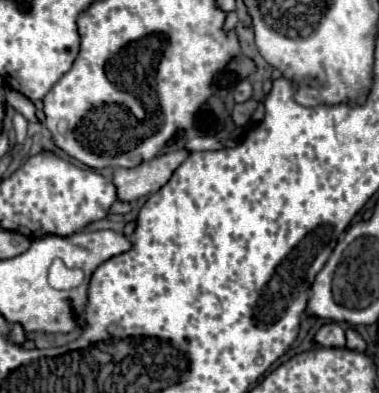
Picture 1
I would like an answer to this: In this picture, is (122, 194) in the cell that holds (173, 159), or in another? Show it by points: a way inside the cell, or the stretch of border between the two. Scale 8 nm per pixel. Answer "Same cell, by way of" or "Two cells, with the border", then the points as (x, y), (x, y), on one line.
Same cell, by way of (153, 170)

